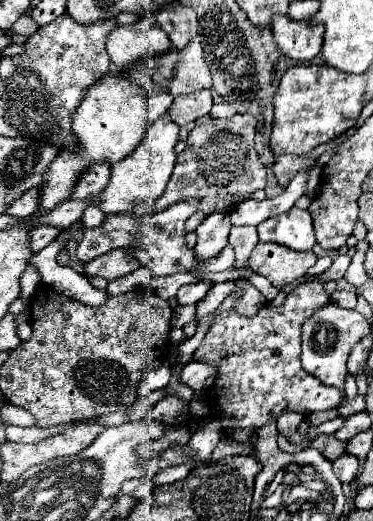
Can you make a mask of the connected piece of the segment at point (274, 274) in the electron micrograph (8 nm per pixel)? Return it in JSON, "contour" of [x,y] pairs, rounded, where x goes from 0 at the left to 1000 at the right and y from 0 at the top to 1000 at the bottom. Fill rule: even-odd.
{"contour":[[[692,464],[665,495],[665,511],[718,534],[729,549],[761,553],[783,545],[794,534],[815,530],[826,514],[847,507],[853,491],[842,484],[794,484],[783,476],[751,468],[708,468]]]}

